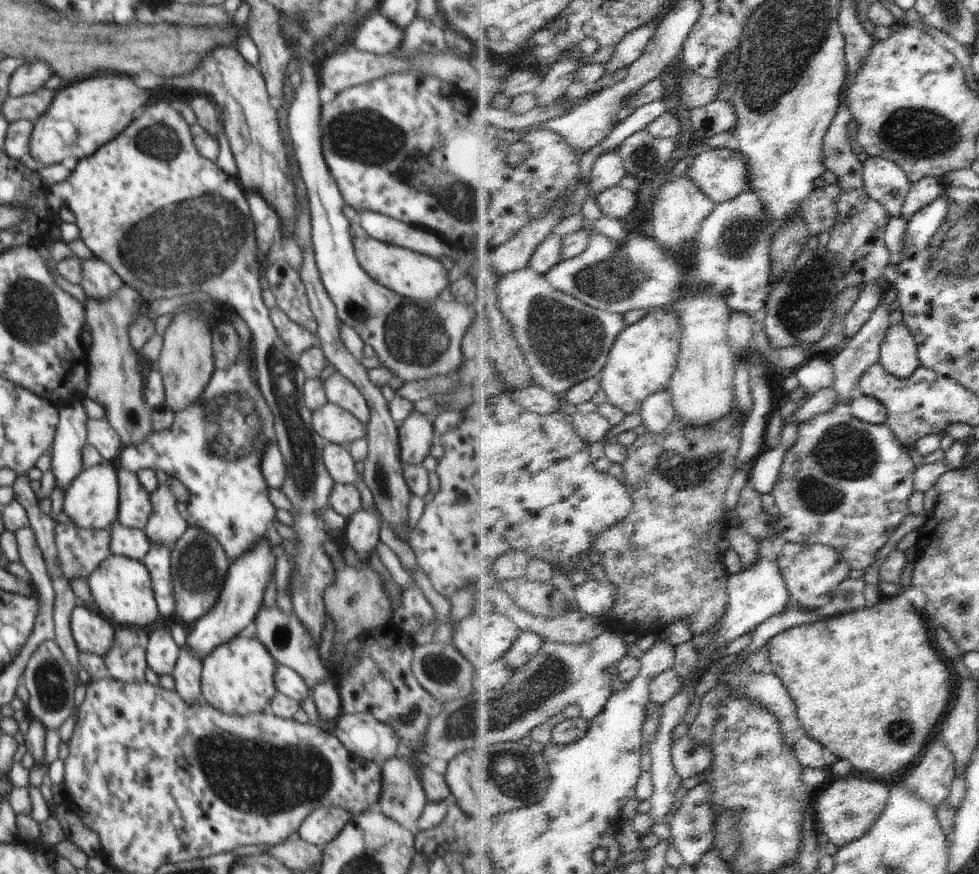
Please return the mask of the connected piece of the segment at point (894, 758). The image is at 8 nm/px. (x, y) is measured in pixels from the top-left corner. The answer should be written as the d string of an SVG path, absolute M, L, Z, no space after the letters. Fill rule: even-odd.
M897 594L884 597L882 602L872 608L865 607L862 610L844 614L844 616L825 617L824 620L814 624L803 624L788 629L770 641L770 669L778 678L782 679L784 686L794 698L800 720L807 734L814 740L824 744L828 750L832 750L832 753L838 756L839 759L851 760L857 772L874 772L874 774L880 774L880 776L892 776L892 774L898 774L898 772L906 770L912 764L916 766L916 760L921 758L920 750L924 748L924 744L928 740L928 734L932 732L932 728L936 728L938 720L942 718L942 714L946 712L946 708L950 704L954 680L952 680L952 674L950 674L948 666L942 662L942 658L936 652L936 646L932 644L932 640L928 636L928 628L924 626L926 622L920 616L920 611L906 594Z

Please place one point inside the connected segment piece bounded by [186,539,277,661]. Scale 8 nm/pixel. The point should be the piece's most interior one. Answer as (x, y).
(241, 598)

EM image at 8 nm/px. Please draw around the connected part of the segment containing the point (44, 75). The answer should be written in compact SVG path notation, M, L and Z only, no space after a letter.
M36 61L20 66L8 81L8 97L19 97L36 92L44 87L48 79L54 75L46 62Z

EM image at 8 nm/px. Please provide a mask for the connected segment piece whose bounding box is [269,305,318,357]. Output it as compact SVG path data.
M278 305L269 309L269 316L288 350L298 357L304 350L318 343L317 335L310 334L303 325L296 324Z

